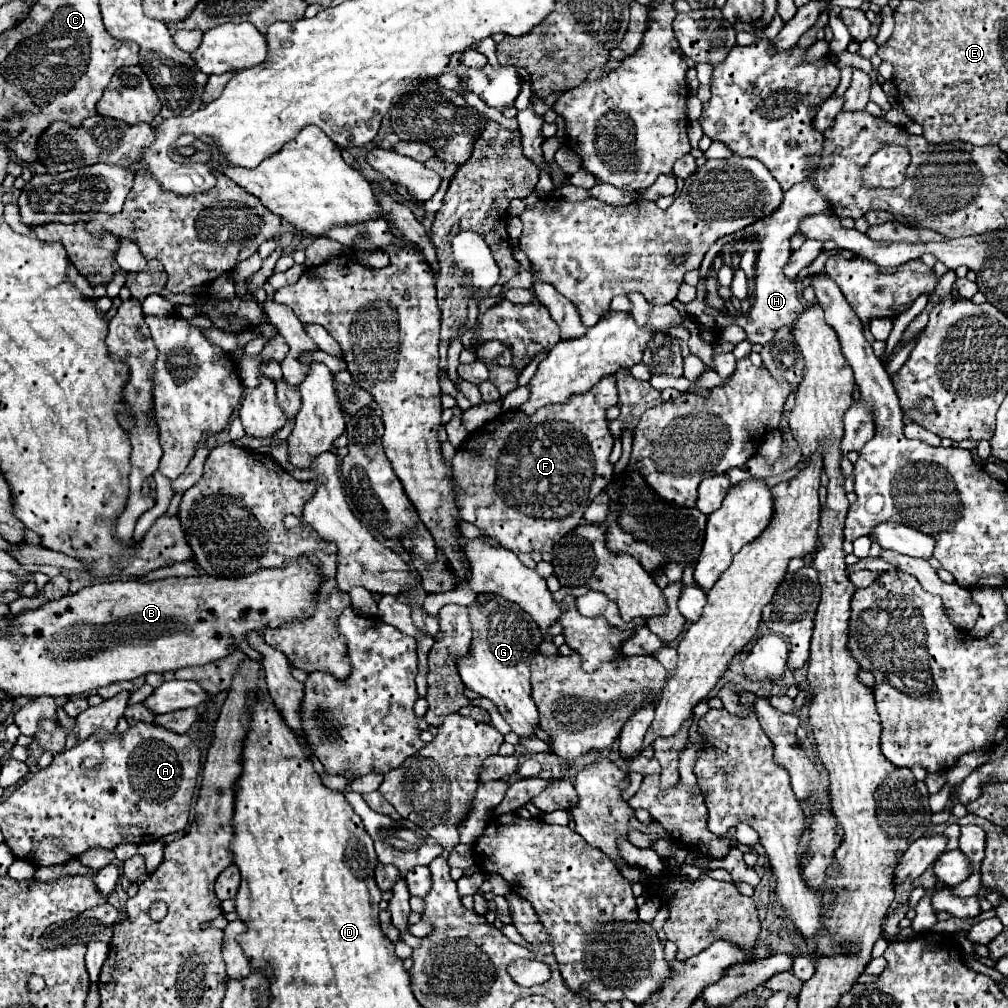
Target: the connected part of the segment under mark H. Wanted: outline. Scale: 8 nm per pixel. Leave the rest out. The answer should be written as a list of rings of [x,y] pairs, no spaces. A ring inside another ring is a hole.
[[[807,178],[801,184],[795,184],[791,190],[785,192],[783,204],[765,220],[755,222],[749,226],[749,238],[755,238],[759,242],[759,252],[757,252],[757,262],[755,262],[755,294],[753,294],[753,304],[749,308],[749,312],[745,316],[739,318],[725,318],[719,316],[719,312],[715,312],[715,308],[711,308],[705,302],[705,282],[699,284],[697,288],[697,296],[693,302],[687,304],[687,314],[699,324],[699,330],[703,332],[711,332],[715,336],[719,336],[723,332],[723,328],[737,324],[747,332],[747,340],[753,344],[767,344],[775,332],[785,326],[785,324],[793,324],[797,314],[803,312],[803,304],[797,298],[797,290],[795,290],[795,280],[789,280],[783,276],[783,266],[787,264],[789,256],[791,256],[791,248],[789,248],[789,238],[799,230],[799,222],[803,216],[813,214],[813,212],[825,212],[829,210],[829,202],[821,196],[821,192],[815,188],[813,178]]]

